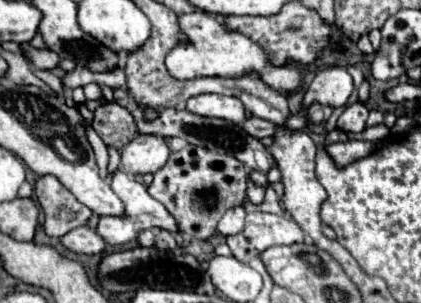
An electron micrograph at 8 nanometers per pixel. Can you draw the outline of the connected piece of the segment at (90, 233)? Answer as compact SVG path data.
M88 226L74 228L74 232L68 232L60 240L68 250L72 250L76 254L102 254L108 246L106 240Z

